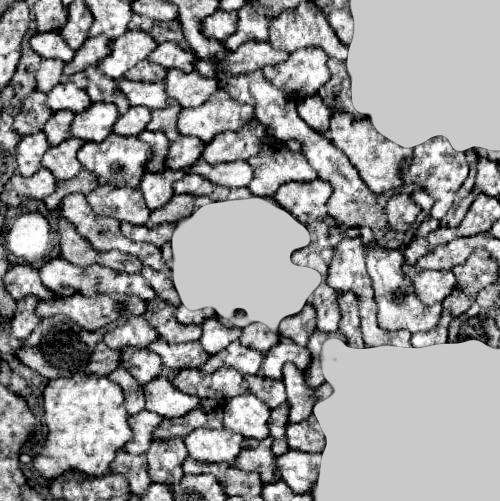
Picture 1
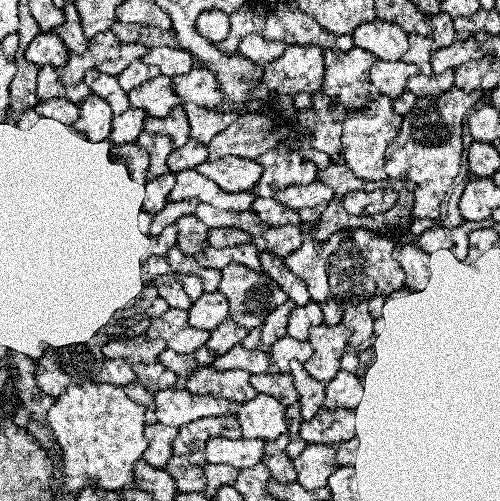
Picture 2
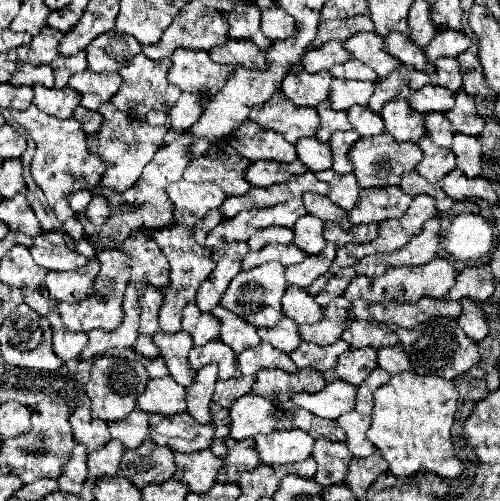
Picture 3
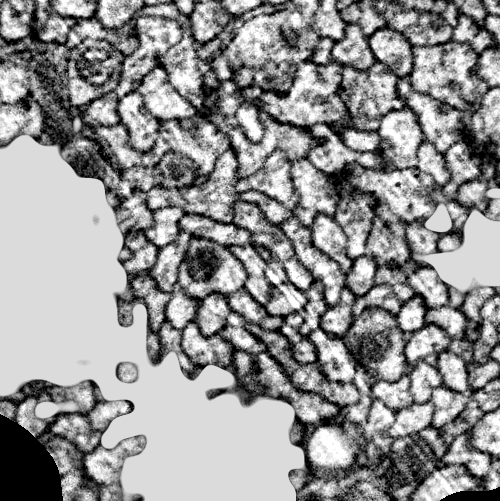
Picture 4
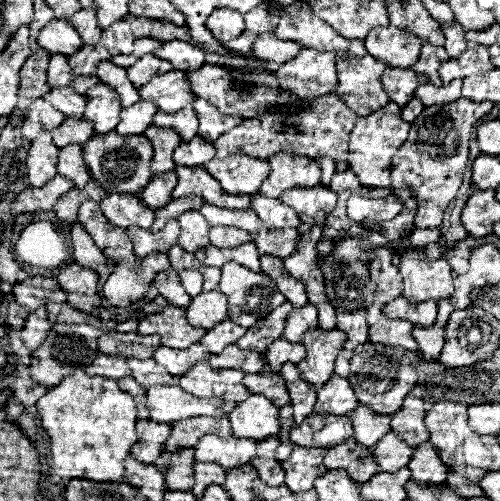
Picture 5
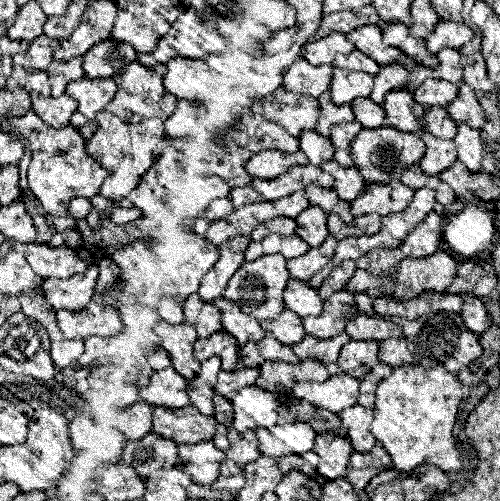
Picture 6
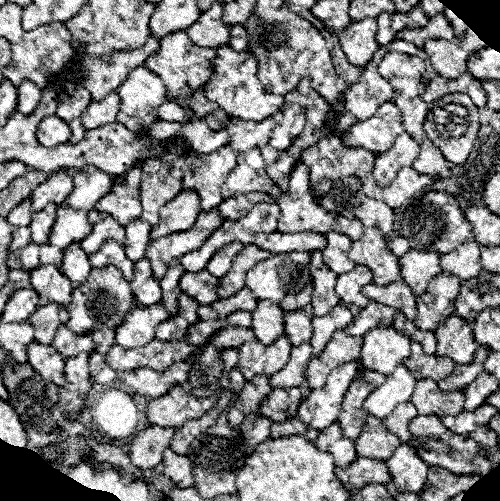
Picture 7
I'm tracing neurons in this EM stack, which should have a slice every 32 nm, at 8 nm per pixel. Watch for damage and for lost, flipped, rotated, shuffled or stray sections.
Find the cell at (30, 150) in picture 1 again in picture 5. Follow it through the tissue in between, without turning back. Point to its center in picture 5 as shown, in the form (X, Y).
(41, 161)

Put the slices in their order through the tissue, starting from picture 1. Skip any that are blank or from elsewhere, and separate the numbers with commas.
1, 3, 6, 4, 7, 2, 5

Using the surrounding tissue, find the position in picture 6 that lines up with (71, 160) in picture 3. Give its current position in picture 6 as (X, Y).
(68, 168)

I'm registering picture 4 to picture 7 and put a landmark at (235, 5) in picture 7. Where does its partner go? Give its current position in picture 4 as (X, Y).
(336, 20)

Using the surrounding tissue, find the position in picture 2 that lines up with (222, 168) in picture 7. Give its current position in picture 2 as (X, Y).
(295, 176)

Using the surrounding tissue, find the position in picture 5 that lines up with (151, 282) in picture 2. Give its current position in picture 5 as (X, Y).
(149, 276)

